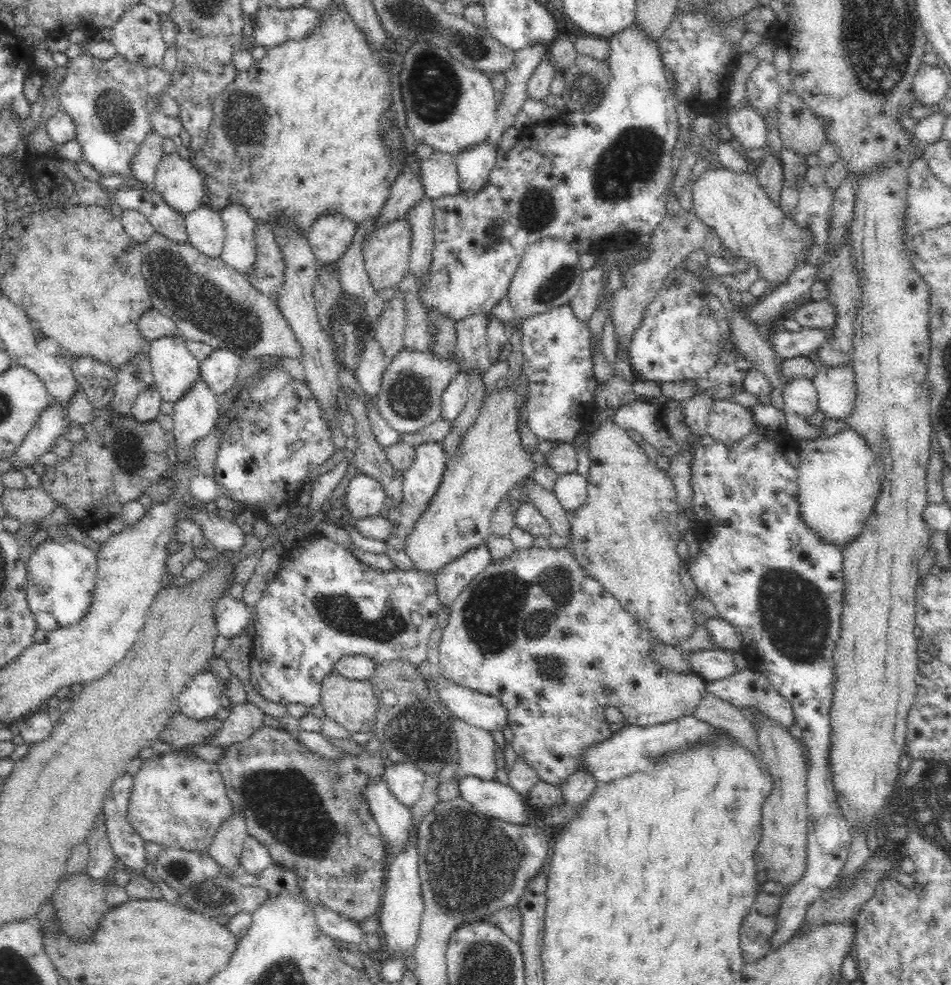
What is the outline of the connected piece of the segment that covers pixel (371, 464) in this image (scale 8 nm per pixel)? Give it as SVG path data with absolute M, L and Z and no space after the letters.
M348 387L346 396L347 408L355 418L355 435L359 442L354 452L354 467L364 475L378 480L385 496L394 501L394 508L399 509L404 500L403 472L391 466L391 462L386 459L385 448L376 442L364 402Z

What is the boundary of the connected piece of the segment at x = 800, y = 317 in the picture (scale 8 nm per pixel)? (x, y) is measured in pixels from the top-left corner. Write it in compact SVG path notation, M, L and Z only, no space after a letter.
M828 299L819 301L805 300L794 306L785 315L796 319L802 328L830 329L836 322L834 305Z

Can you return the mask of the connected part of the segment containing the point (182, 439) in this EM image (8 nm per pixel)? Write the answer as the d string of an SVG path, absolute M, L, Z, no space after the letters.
M198 374L186 394L173 403L173 429L176 438L178 462L188 461L193 454L194 442L206 437L218 416L218 395Z

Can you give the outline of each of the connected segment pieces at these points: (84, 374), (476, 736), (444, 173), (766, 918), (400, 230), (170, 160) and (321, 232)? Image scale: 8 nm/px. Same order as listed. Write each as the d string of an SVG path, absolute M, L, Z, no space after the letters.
M68 356L72 375L94 409L100 409L111 402L115 393L118 371L110 364L104 364L92 356Z
M458 717L452 720L458 738L458 774L496 781L495 741L490 731L472 726Z
M434 151L430 158L419 160L419 173L425 195L434 201L461 191L456 155Z
M752 909L742 921L740 929L740 947L744 963L752 963L770 954L772 936L776 936L777 914L760 914Z
M399 218L370 231L370 238L363 248L363 260L370 283L374 285L376 291L384 294L386 291L396 289L404 275L409 272L410 232L408 224Z
M177 153L164 155L155 170L155 191L176 212L186 216L206 203L204 199L204 179L192 160L182 159Z
M341 214L318 216L306 235L318 265L332 265L341 258L352 244L356 223Z

